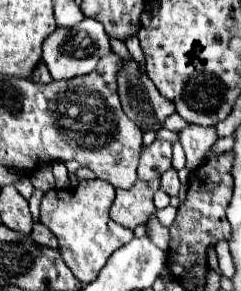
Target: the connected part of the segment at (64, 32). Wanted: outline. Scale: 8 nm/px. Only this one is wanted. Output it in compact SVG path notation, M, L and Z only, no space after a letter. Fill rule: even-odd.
M83 19L75 27L61 27L55 29L45 41L43 41L43 61L51 73L53 79L73 79L79 75L87 75L95 69L101 57L111 53L109 37L95 19Z

